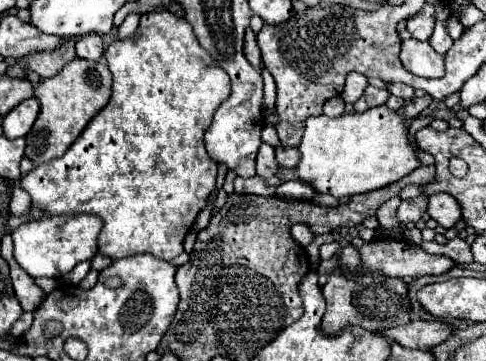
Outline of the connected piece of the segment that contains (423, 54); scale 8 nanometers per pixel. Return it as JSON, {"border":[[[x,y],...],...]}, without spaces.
{"border":[[[404,41],[400,51],[404,67],[420,77],[444,77],[444,57],[440,57],[428,43]]]}

